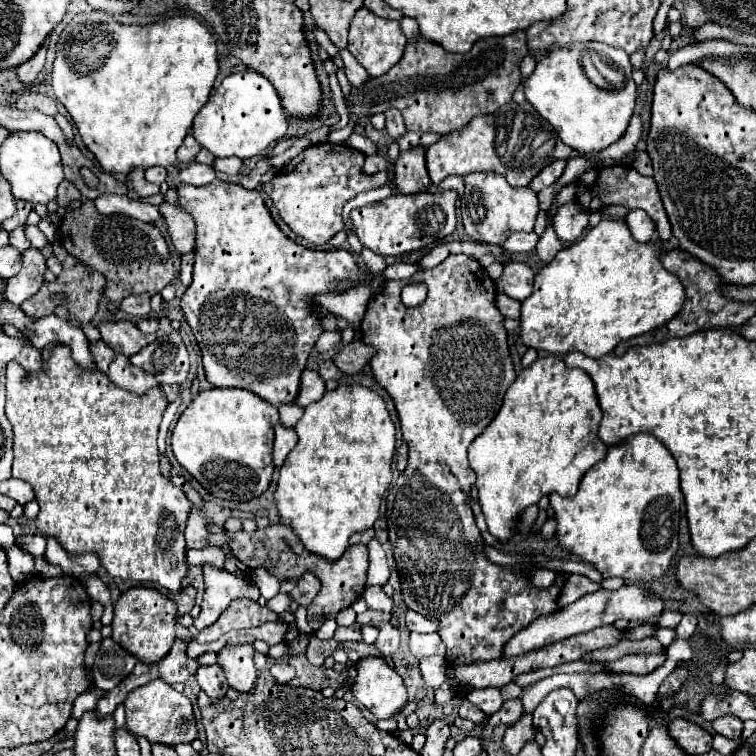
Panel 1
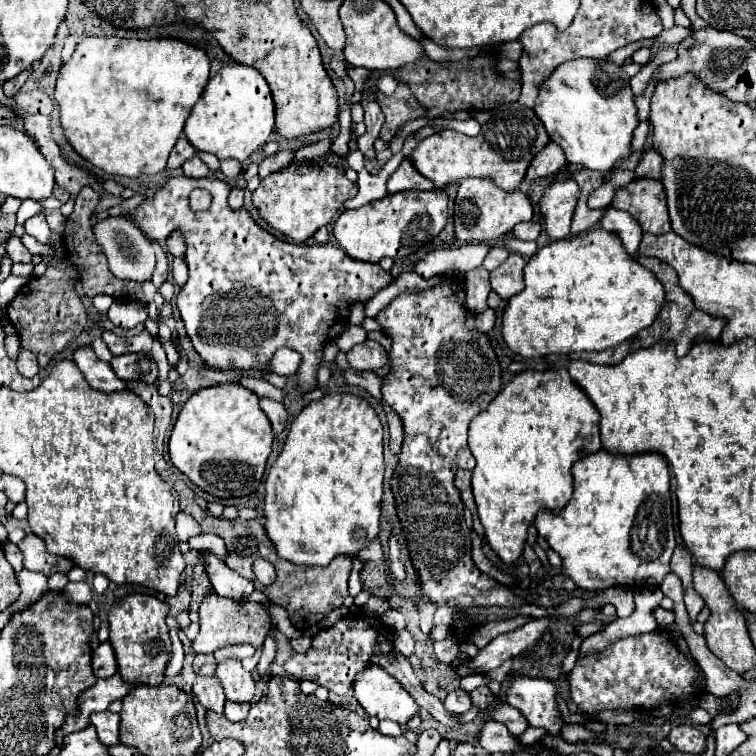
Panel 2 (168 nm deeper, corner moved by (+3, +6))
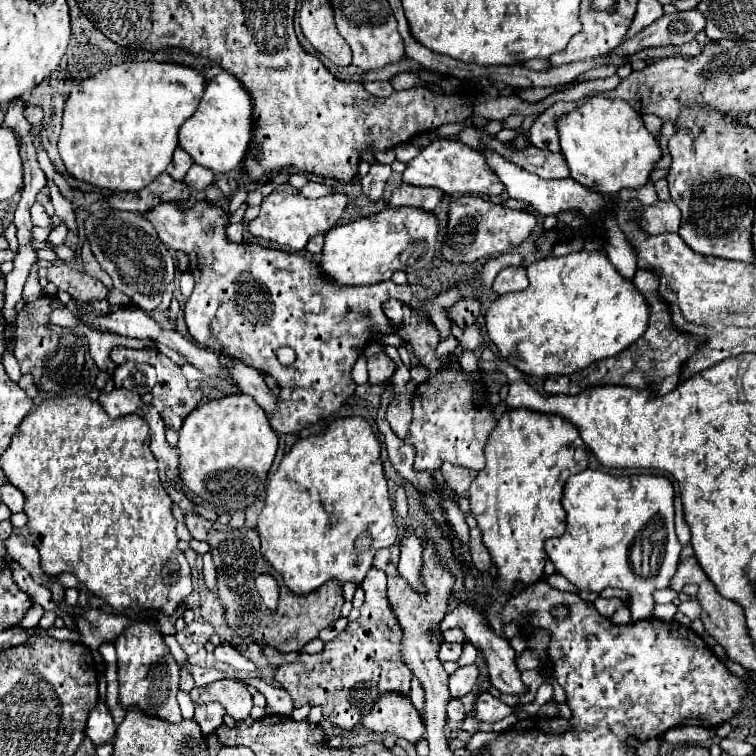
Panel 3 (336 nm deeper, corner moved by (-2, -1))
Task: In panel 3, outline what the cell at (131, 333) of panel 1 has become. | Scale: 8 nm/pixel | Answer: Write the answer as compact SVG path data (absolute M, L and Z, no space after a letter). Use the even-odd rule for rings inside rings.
M114 347L114 349L110 351L110 359L112 359L114 365L122 365L122 363L126 363L126 361L150 363L150 365L154 365L154 367L160 371L160 377L162 377L162 379L158 379L160 383L156 383L156 387L154 387L152 405L160 411L160 415L162 415L162 419L164 419L166 425L170 425L170 427L174 427L174 429L180 429L180 425L182 425L182 421L188 417L188 413L194 411L194 409L200 405L202 391L192 391L192 389L188 387L186 377L184 377L182 371L180 371L180 367L178 367L176 363L172 363L172 361L170 361L164 353L160 353L156 347L152 347L152 349L126 349L126 347Z

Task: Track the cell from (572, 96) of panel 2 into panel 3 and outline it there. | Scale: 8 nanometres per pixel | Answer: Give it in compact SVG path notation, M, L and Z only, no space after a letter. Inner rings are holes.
M602 95L590 97L578 111L562 115L558 119L558 135L572 179L584 187L594 187L598 193L642 187L662 155L654 135L644 127L642 115L622 103L622 99L606 99Z

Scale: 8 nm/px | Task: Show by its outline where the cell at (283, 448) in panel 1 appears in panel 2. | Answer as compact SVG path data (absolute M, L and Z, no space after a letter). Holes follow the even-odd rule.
M259 398L259 406L267 414L267 418L271 420L273 432L281 434L285 430L285 424L287 424L287 410L285 410L285 406L281 402L277 402L277 400L271 400L271 398Z

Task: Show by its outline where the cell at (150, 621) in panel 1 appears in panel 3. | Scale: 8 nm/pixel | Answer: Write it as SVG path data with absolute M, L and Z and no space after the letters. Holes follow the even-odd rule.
M142 621L126 627L118 639L114 641L118 653L118 683L120 683L120 703L130 709L138 705L142 711L150 715L158 715L170 723L178 723L182 719L180 707L176 701L180 665L172 657L168 645L164 643L164 635L158 631L156 621Z

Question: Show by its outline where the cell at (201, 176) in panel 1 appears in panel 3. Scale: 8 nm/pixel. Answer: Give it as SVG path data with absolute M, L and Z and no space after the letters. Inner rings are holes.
M192 165L190 171L186 173L184 177L184 183L196 191L204 191L208 185L214 183L214 173L206 167L200 167L200 165Z

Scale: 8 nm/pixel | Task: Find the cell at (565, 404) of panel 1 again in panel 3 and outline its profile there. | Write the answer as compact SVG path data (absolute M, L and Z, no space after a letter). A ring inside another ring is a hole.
M526 407L504 411L504 415L496 421L494 431L490 433L490 441L486 441L484 447L486 467L476 475L470 485L470 511L478 521L482 541L498 567L498 587L502 591L512 591L514 581L532 585L542 577L546 563L544 541L548 537L560 537L566 527L566 513L562 507L566 479L588 467L588 449L586 443L582 443L578 427L574 427L568 419L562 419L562 415L540 413Z

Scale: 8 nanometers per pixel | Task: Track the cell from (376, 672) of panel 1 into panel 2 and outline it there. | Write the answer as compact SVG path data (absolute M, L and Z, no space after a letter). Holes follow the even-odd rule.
M373 664L373 668L365 668L365 672L357 676L355 698L369 716L379 720L393 720L405 726L413 716L419 716L417 702L377 664Z

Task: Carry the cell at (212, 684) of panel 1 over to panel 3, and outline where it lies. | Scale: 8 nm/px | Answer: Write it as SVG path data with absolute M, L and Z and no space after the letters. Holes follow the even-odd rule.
M204 703L202 707L196 707L196 713L194 713L194 719L198 721L204 737L212 731L216 731L218 725L222 725L222 719L224 719L226 711L220 703Z

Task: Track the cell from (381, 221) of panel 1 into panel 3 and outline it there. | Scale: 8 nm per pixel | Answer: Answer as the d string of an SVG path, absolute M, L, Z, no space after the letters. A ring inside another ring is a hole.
M388 207L376 215L334 227L326 233L320 267L338 285L372 285L392 277L394 271L424 269L436 255L438 217L420 207Z

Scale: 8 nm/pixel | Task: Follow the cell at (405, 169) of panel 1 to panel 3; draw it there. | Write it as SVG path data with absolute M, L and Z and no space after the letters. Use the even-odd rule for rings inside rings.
M402 183L390 197L390 207L422 207L426 211L432 211L442 197L442 191L430 189L430 187L414 187L408 183Z

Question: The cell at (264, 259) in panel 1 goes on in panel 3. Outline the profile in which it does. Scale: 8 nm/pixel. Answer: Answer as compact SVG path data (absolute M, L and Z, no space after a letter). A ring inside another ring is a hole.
M198 201L188 209L178 203L158 203L158 207L146 211L144 217L150 219L158 239L162 239L166 247L184 251L190 257L190 273L196 279L196 287L184 305L184 317L198 347L234 357L278 381L278 409L270 415L270 425L278 433L298 433L318 419L336 413L356 389L350 369L358 359L358 347L370 341L372 331L394 333L390 331L382 305L388 299L400 299L404 303L410 303L412 299L408 285L396 285L390 281L378 283L378 287L338 287L334 281L326 279L316 261L300 253L266 249L258 243L232 243L226 237L226 227L230 225L228 213L210 201ZM280 347L292 347L296 351L292 367L282 367L276 359Z

